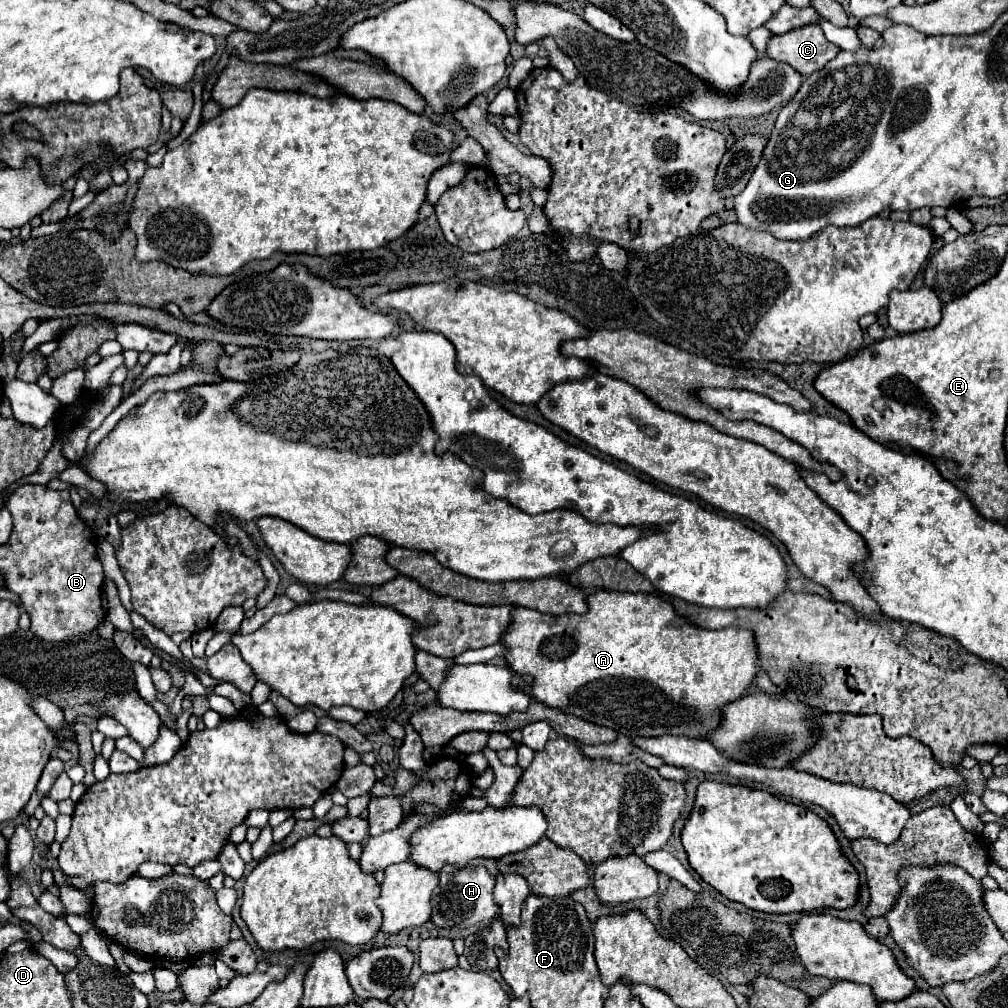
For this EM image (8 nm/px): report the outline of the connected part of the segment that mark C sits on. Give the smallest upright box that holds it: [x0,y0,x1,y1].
[766,23,840,77]

